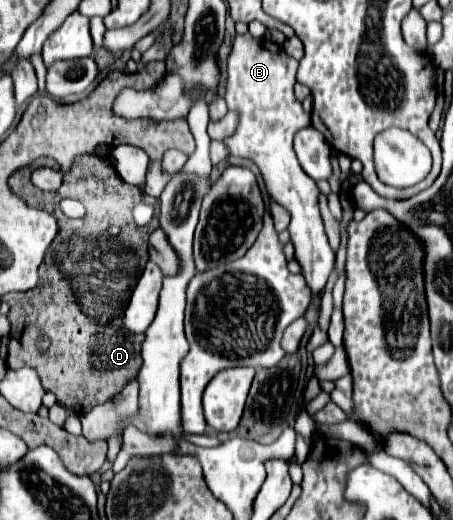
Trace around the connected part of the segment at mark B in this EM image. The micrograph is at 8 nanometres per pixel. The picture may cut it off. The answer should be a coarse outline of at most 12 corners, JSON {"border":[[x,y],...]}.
{"border":[[238,35],[230,155],[258,165],[290,211],[288,231],[312,299],[334,267],[320,191],[292,149],[310,113],[294,97],[298,61]]}

